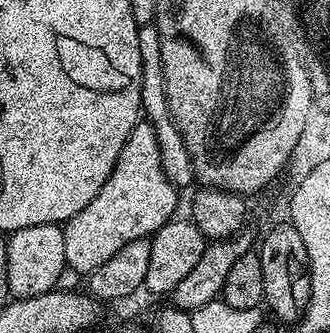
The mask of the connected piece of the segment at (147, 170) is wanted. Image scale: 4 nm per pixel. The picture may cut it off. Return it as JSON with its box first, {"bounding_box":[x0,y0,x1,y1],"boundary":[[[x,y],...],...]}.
{"bounding_box":[64,120,179,275],"boundary":[[[139,120],[124,143],[114,164],[112,175],[96,191],[96,199],[75,217],[65,222],[64,259],[71,270],[88,275],[100,263],[108,263],[120,247],[141,237],[149,238],[161,225],[175,216],[179,190],[166,180],[160,163],[160,147],[149,121]]]}

